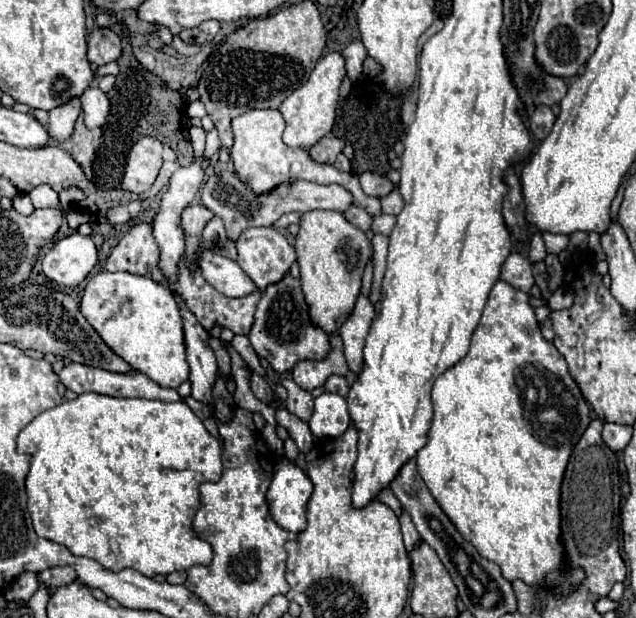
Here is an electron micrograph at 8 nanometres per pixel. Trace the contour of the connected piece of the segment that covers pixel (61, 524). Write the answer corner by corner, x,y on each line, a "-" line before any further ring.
82,393
72,401
62,401
58,407
40,413
32,423
28,423
20,431
16,443
18,443
18,453
30,455
26,493
28,493
28,511
32,515
34,531
38,537
56,541
68,547
72,555
94,559
110,571
122,571
126,567
132,567
146,577
168,575
172,571
186,571
192,565
208,565
212,561
211,545
194,537
190,525
200,503
198,487
202,483
216,483
222,475
222,449
220,449
220,443
206,431
204,423
190,411
190,407
184,401
164,403
164,401
148,401
148,399
118,399
118,397
98,395
98,393

